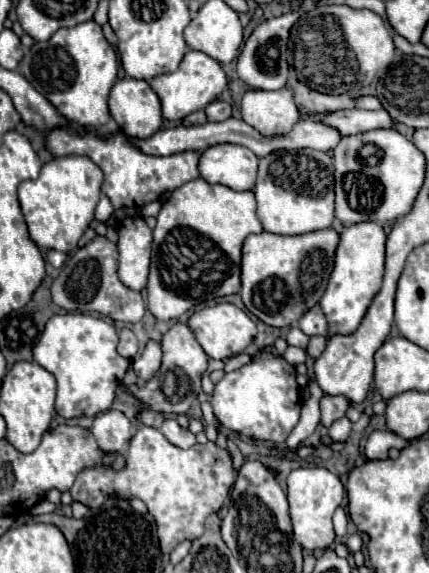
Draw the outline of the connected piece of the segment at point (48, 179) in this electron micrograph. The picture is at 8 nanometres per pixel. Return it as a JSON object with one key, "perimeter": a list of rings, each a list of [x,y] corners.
{"perimeter":[[[81,155],[55,157],[41,167],[35,181],[23,181],[19,185],[19,203],[25,215],[31,239],[45,249],[57,249],[71,253],[77,249],[79,237],[93,221],[93,211],[101,195],[103,171]]]}

